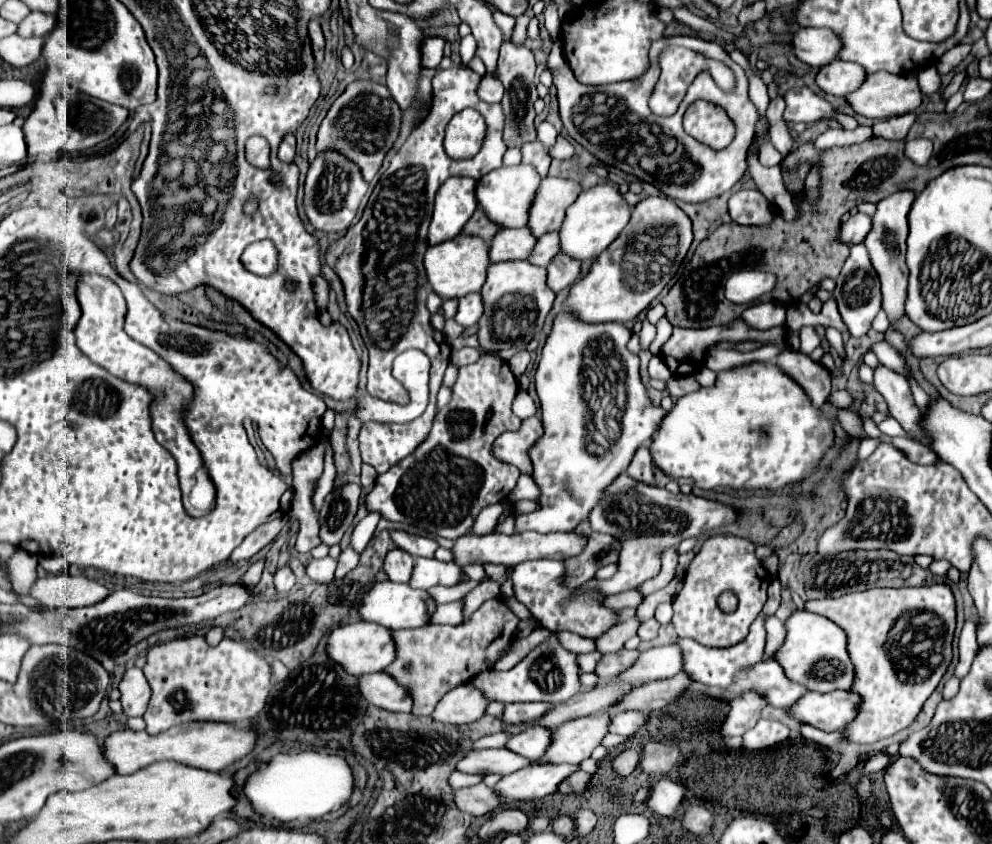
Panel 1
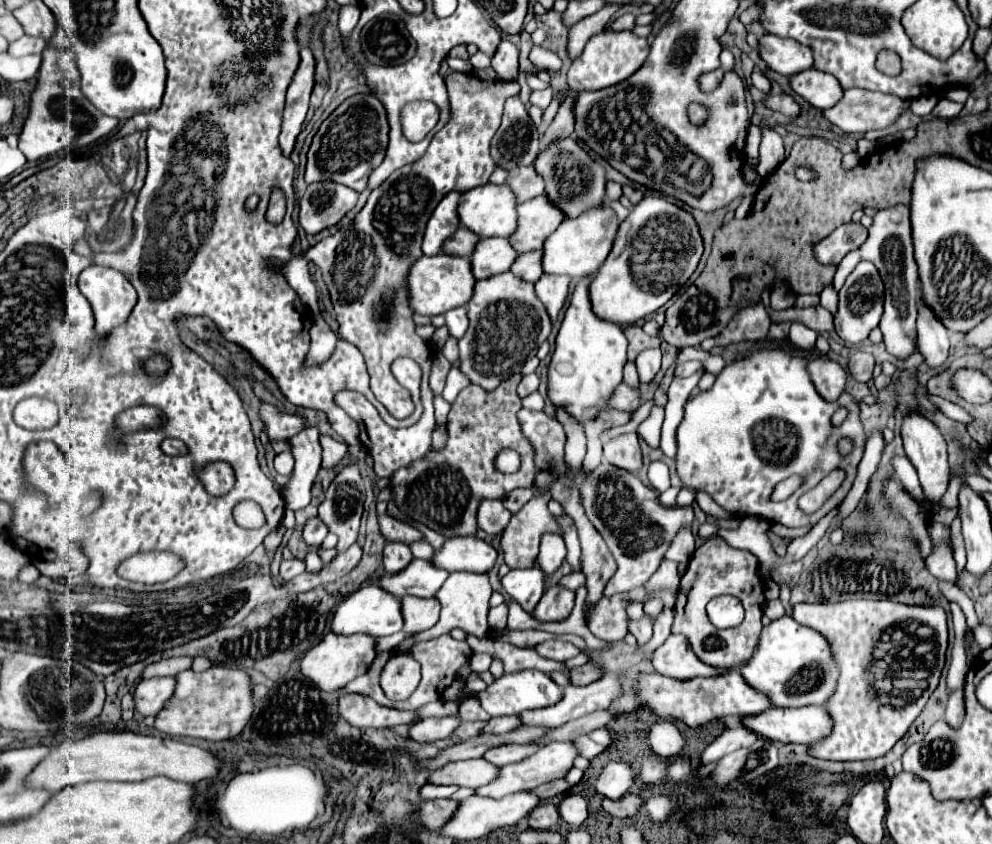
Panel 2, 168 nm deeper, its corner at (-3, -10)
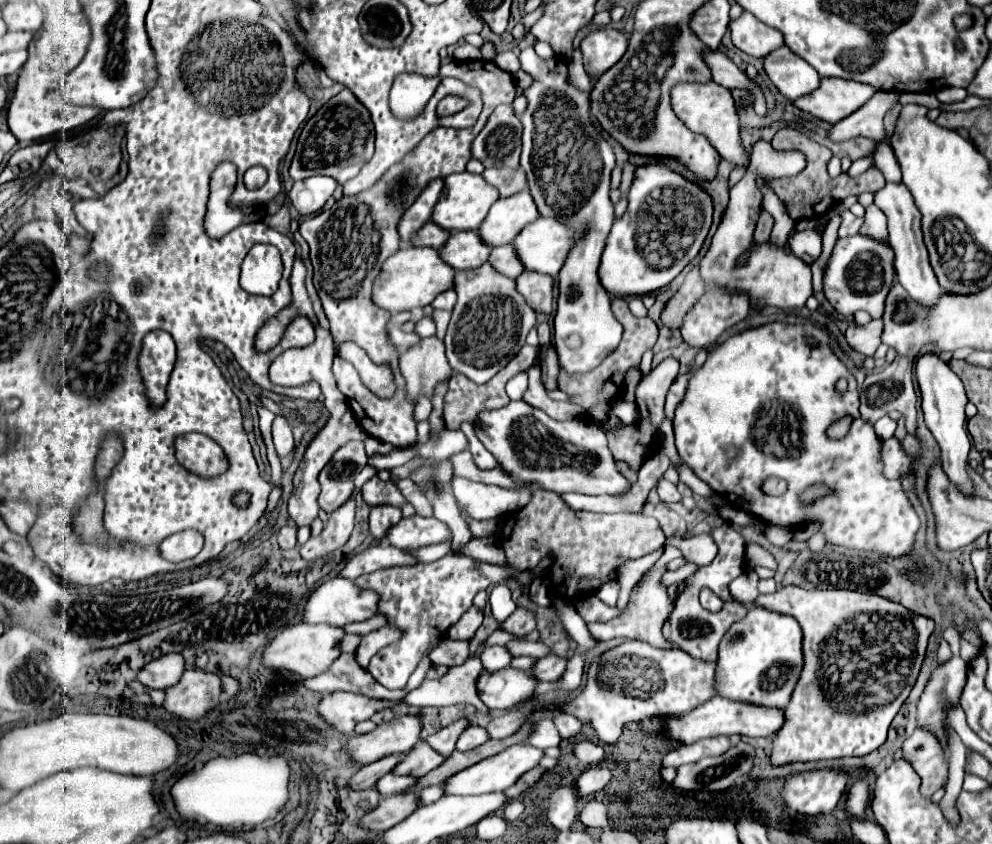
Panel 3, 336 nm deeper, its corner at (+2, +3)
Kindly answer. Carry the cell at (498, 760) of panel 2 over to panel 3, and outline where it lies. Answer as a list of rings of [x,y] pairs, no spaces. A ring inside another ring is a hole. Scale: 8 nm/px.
[[[470,727],[470,729],[464,729],[464,733],[458,737],[456,749],[468,751],[468,749],[474,749],[474,747],[486,743],[486,741],[488,741],[488,733],[482,727]]]

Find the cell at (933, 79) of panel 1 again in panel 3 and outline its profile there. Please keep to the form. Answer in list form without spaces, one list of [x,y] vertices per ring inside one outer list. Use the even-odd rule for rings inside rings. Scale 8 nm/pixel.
[[[946,87],[946,89],[940,89],[936,93],[936,99],[940,103],[954,103],[954,101],[962,101],[966,97],[966,89],[958,89],[958,87]]]

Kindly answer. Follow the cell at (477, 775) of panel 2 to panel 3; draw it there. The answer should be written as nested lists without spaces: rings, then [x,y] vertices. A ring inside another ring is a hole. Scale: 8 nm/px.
[[[420,739],[408,753],[402,755],[400,763],[396,765],[396,769],[392,773],[422,777],[428,771],[436,769],[442,761],[444,761],[444,757],[440,753],[436,753],[424,739]]]

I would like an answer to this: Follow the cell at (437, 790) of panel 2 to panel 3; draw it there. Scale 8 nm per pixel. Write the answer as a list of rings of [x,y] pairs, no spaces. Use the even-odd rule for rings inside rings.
[[[388,773],[380,777],[380,781],[376,781],[376,791],[380,793],[380,797],[388,797],[412,787],[414,783],[416,783],[416,777],[398,777],[398,775]]]

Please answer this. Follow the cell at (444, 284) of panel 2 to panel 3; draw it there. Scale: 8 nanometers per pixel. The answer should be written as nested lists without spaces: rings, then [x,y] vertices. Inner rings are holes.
[[[404,247],[398,249],[392,257],[388,257],[376,275],[376,281],[372,285],[372,301],[380,309],[386,309],[390,313],[400,311],[412,311],[424,305],[430,305],[434,297],[446,289],[450,289],[454,283],[454,271],[448,267],[436,249],[430,247]]]

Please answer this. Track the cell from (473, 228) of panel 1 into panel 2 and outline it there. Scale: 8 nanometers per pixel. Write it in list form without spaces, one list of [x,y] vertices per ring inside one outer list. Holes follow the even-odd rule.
[[[461,226],[443,246],[445,254],[453,254],[453,256],[469,256],[473,254],[473,246],[477,246],[481,238],[477,234],[471,234],[469,228]]]

